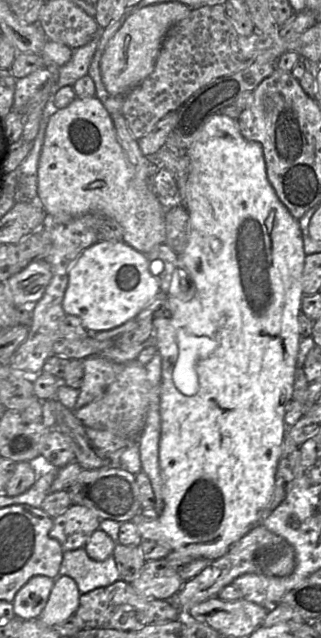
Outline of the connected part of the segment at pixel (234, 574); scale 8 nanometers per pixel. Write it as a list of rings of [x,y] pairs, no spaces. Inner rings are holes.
[[[260,524],[233,544],[225,555],[212,561],[200,574],[183,584],[173,603],[180,612],[178,621],[186,622],[188,613],[194,605],[217,597],[224,587],[231,585],[243,574],[285,577],[293,572],[295,565],[296,556],[293,547],[284,538]]]

